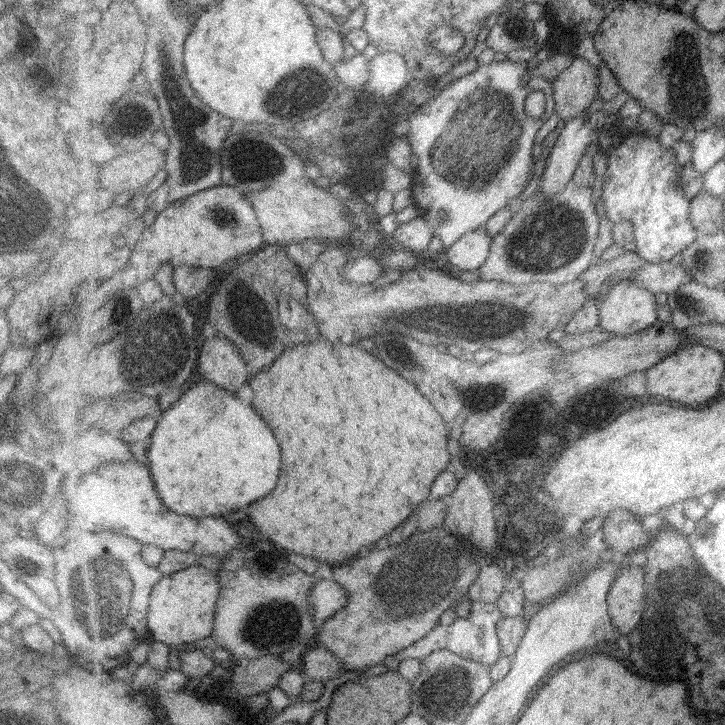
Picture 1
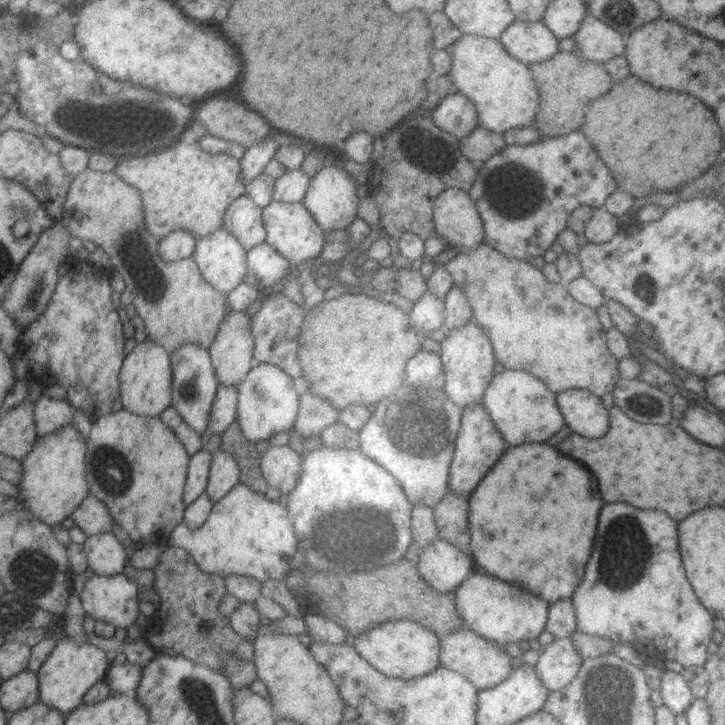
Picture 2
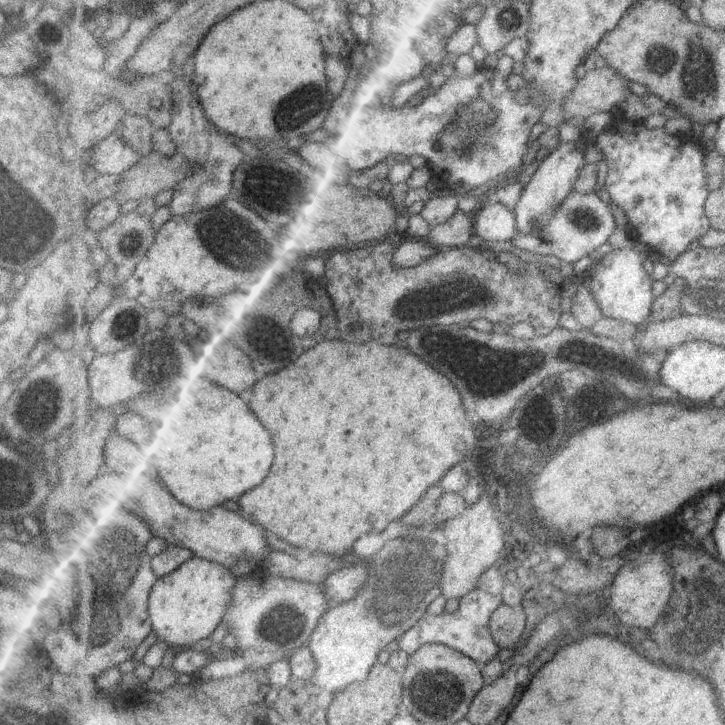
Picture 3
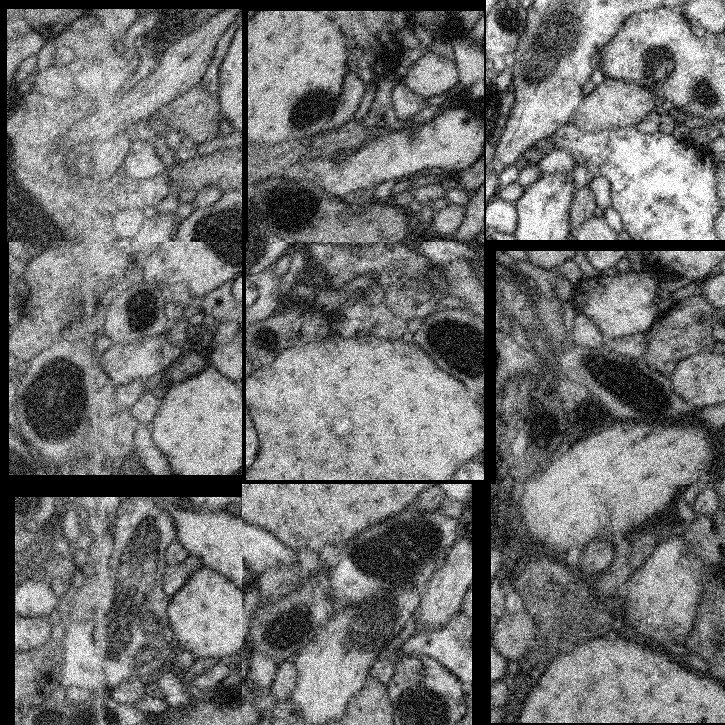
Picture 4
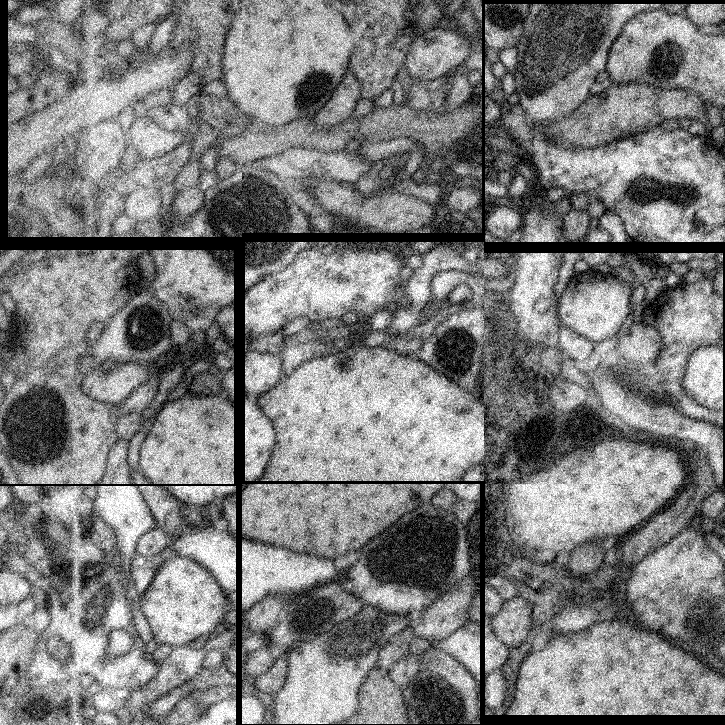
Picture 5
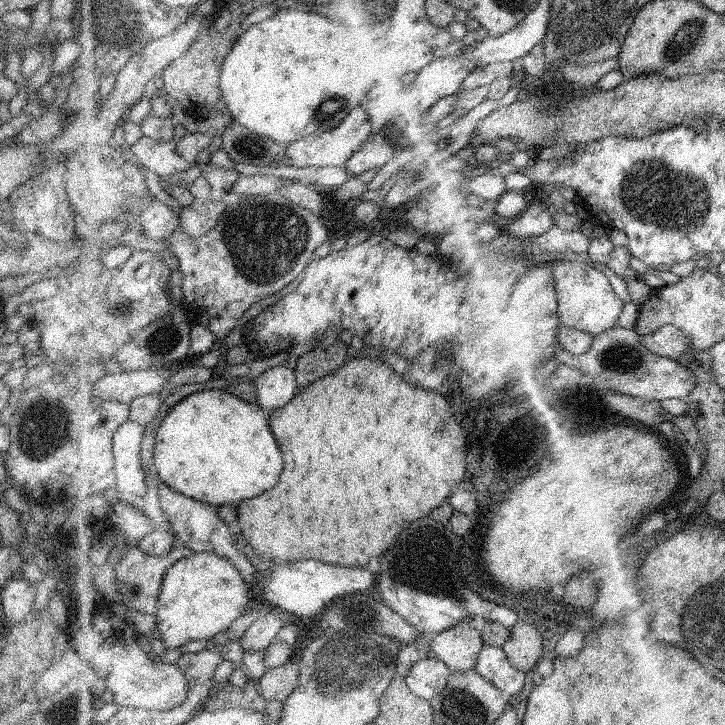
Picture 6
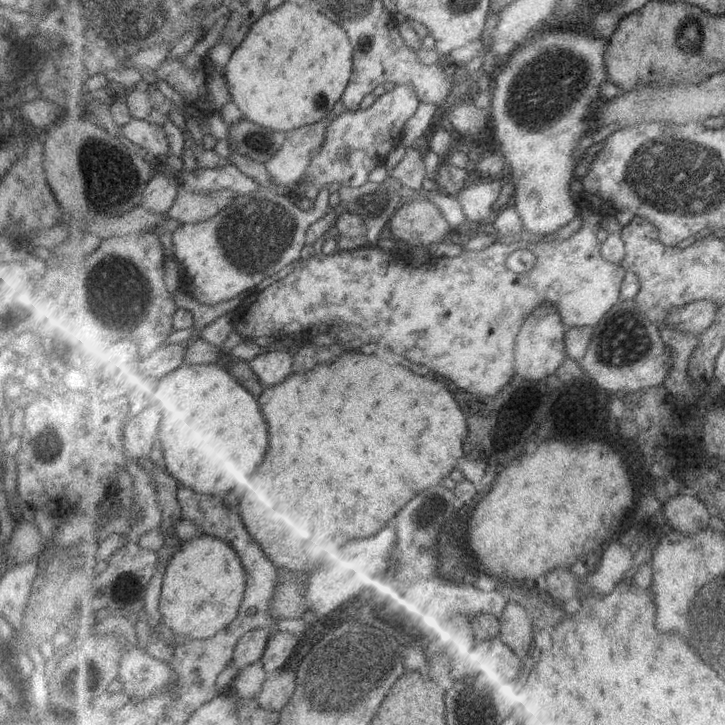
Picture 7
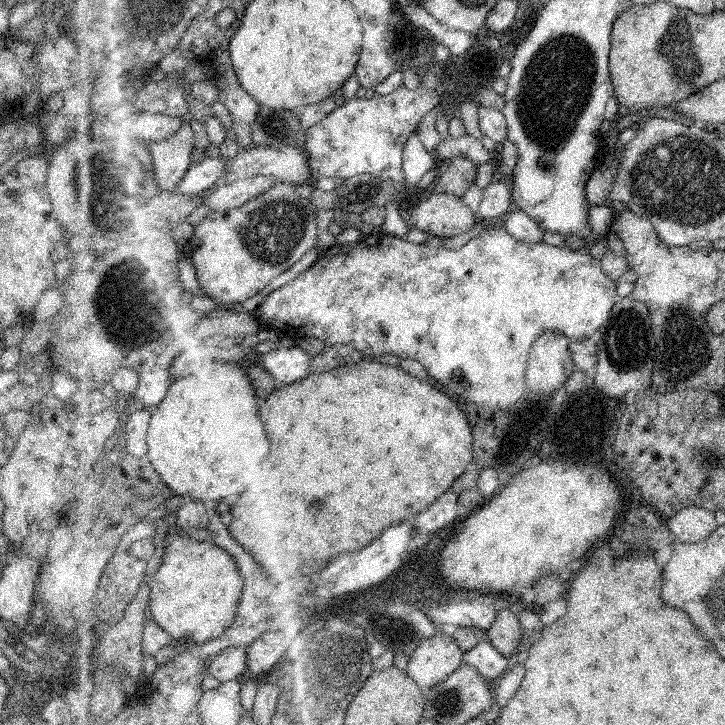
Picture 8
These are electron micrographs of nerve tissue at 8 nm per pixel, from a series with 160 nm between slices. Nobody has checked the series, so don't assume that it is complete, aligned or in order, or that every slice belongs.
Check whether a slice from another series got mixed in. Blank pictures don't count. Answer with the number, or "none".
2

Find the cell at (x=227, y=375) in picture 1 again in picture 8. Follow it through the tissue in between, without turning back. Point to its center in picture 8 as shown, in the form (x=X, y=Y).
(x=290, y=365)

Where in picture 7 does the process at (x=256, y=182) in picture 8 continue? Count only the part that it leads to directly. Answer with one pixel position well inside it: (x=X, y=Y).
(x=192, y=208)

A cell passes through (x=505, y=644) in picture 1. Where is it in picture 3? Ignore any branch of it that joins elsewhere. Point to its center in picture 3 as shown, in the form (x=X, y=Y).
(x=508, y=625)

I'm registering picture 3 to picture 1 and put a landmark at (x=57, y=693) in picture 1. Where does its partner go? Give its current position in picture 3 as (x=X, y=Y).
(x=44, y=701)

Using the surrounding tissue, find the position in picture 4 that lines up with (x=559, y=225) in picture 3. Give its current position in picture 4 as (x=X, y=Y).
(x=558, y=231)

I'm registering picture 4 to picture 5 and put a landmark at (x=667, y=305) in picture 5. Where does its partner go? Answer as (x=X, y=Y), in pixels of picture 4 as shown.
(x=676, y=310)

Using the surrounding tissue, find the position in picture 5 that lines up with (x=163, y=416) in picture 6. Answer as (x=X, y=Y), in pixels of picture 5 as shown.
(x=149, y=420)

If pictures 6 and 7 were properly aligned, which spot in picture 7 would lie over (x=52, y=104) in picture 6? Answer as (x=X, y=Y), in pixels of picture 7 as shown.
(x=39, y=83)

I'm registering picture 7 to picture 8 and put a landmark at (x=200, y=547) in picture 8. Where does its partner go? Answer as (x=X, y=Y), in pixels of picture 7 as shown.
(x=211, y=539)

